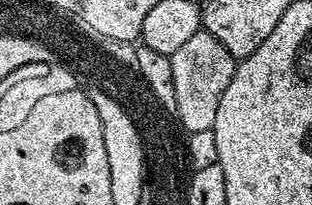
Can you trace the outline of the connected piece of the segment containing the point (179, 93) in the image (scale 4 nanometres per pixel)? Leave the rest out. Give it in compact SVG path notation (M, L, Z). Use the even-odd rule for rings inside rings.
M203 31L190 35L190 39L186 39L186 43L182 43L182 47L178 47L178 51L170 54L172 66L174 67L174 103L179 108L180 118L185 127L186 132L193 135L198 131L206 131L214 127L214 115L218 115L218 102L222 99L222 91L226 91L226 87L230 87L230 79L234 79L234 71L238 64L237 58L230 55L230 51L226 51L226 47L222 47L222 43L218 43L218 39L214 39L214 35Z

